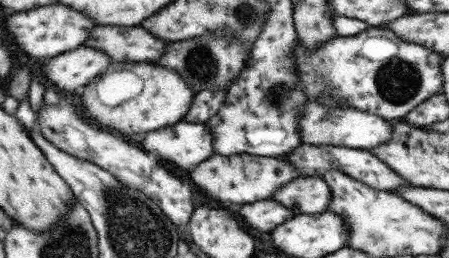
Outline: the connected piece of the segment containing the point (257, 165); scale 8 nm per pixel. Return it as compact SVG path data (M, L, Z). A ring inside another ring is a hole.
M237 154L229 157L212 155L210 159L198 163L188 173L190 183L222 207L232 207L232 203L241 206L245 203L266 199L280 186L284 186L291 179L299 176L302 174L299 174L296 168L290 166L290 162L286 162L282 158L266 158L249 154Z

